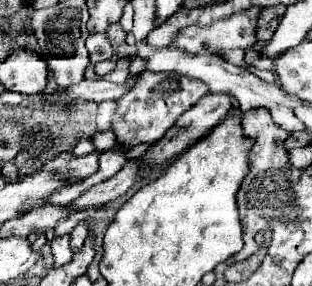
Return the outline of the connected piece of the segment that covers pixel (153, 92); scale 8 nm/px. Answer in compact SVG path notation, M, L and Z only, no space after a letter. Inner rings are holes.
M141 72L139 82L129 90L123 98L117 100L117 108L111 116L111 130L117 138L119 146L135 146L135 144L153 144L159 140L175 122L177 118L189 110L203 94L209 92L209 88L203 82L197 82L193 78L175 76L173 82L167 84L169 90L159 90L165 84L167 72ZM155 76L161 76L155 80Z

